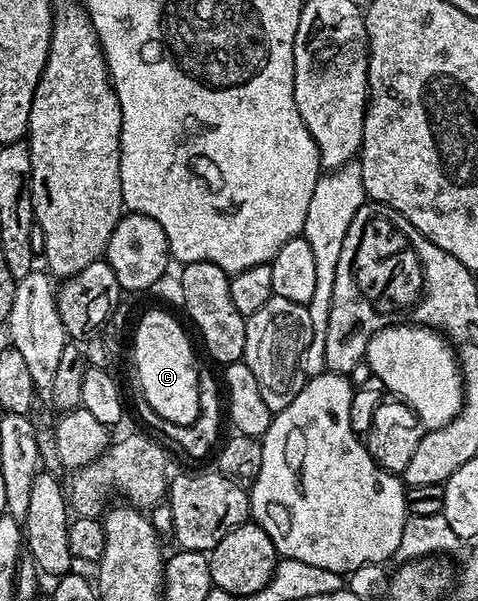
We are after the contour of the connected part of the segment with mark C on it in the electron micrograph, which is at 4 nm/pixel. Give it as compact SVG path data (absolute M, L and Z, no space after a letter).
M150 308L139 318L134 328L134 372L138 375L141 399L152 406L160 418L176 426L196 422L200 414L200 367L189 334L172 313L162 308Z

